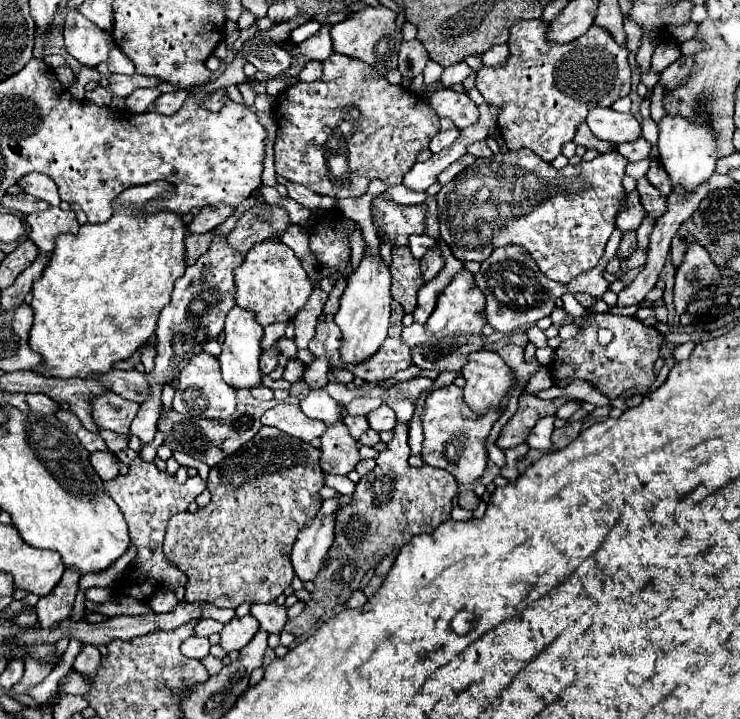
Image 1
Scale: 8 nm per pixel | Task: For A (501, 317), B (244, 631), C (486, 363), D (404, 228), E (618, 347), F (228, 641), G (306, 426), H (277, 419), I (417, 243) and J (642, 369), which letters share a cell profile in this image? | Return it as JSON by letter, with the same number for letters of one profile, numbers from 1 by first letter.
{"A":1,"B":2,"C":3,"D":4,"E":5,"F":2,"G":6,"H":6,"I":7,"J":5}

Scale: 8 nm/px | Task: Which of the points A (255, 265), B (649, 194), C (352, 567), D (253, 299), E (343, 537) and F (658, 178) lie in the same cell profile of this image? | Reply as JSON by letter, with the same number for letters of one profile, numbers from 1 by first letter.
{"A":1,"B":2,"C":3,"D":1,"E":3,"F":4}

